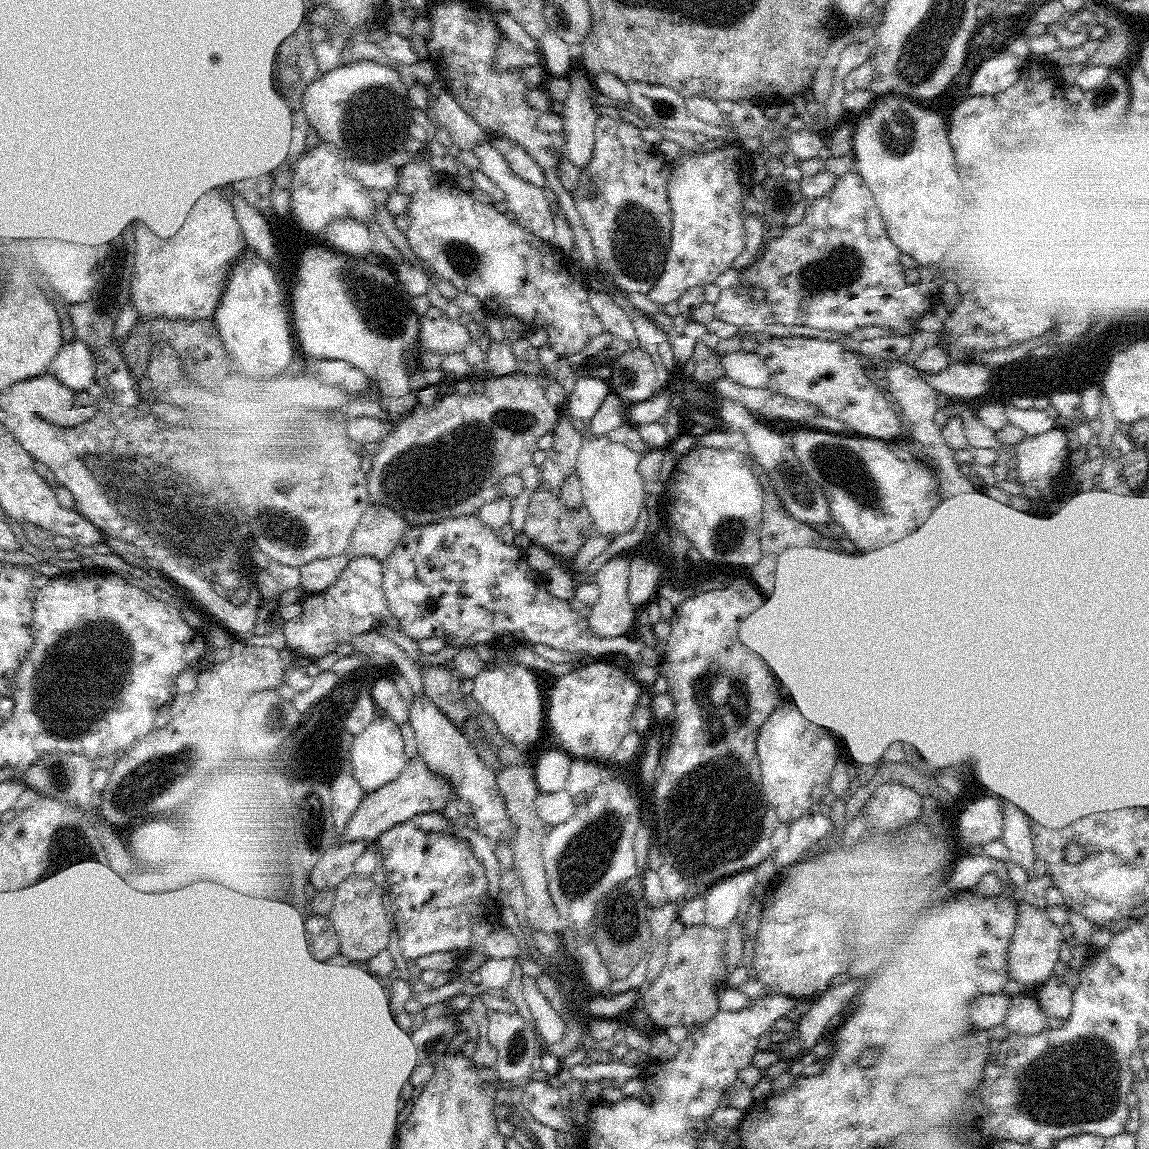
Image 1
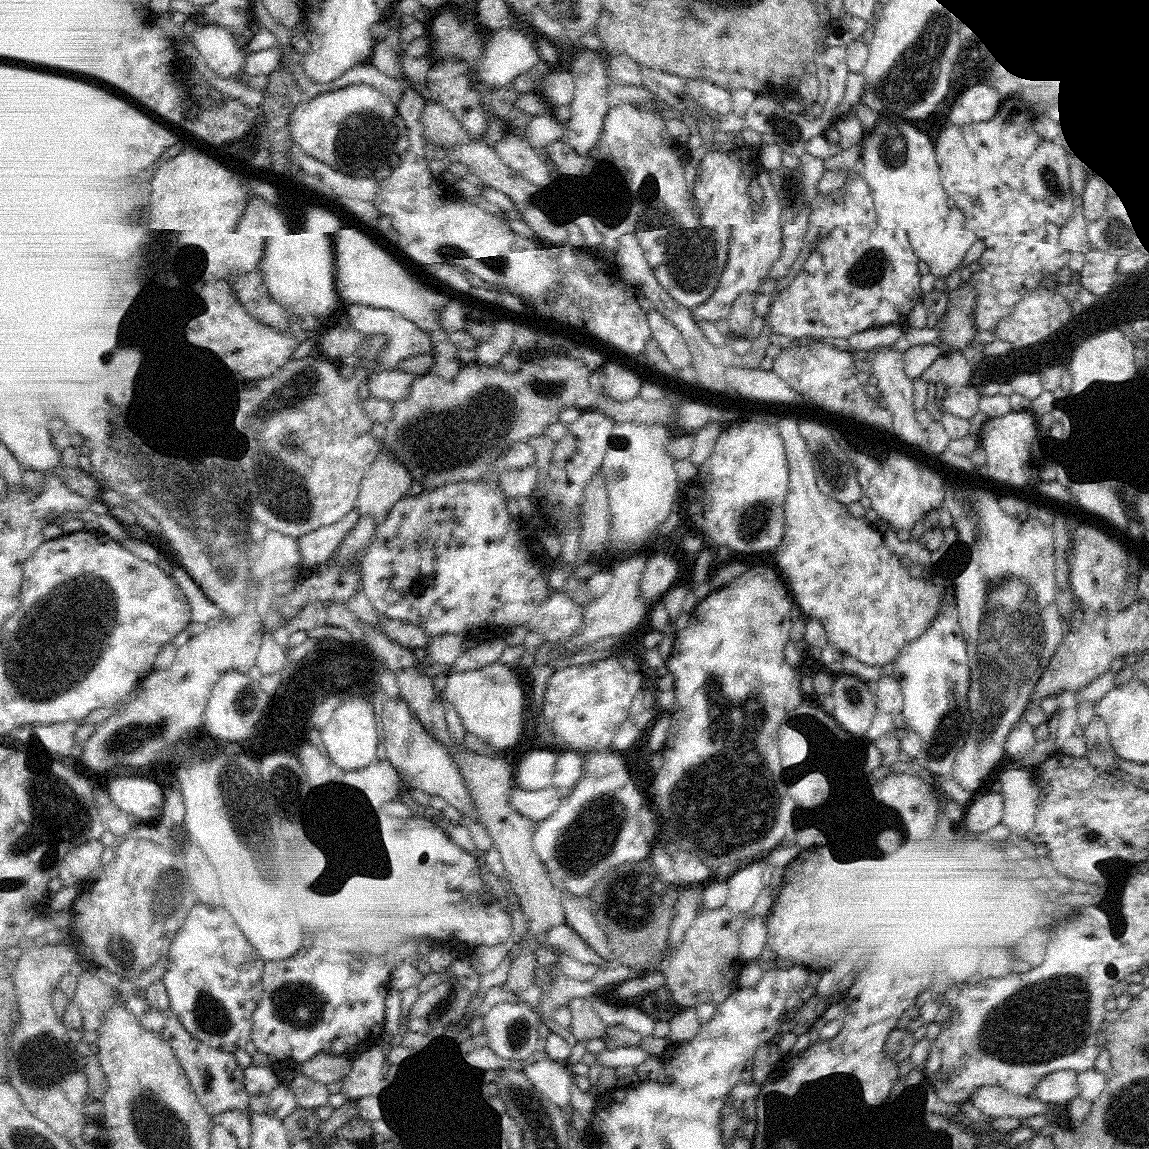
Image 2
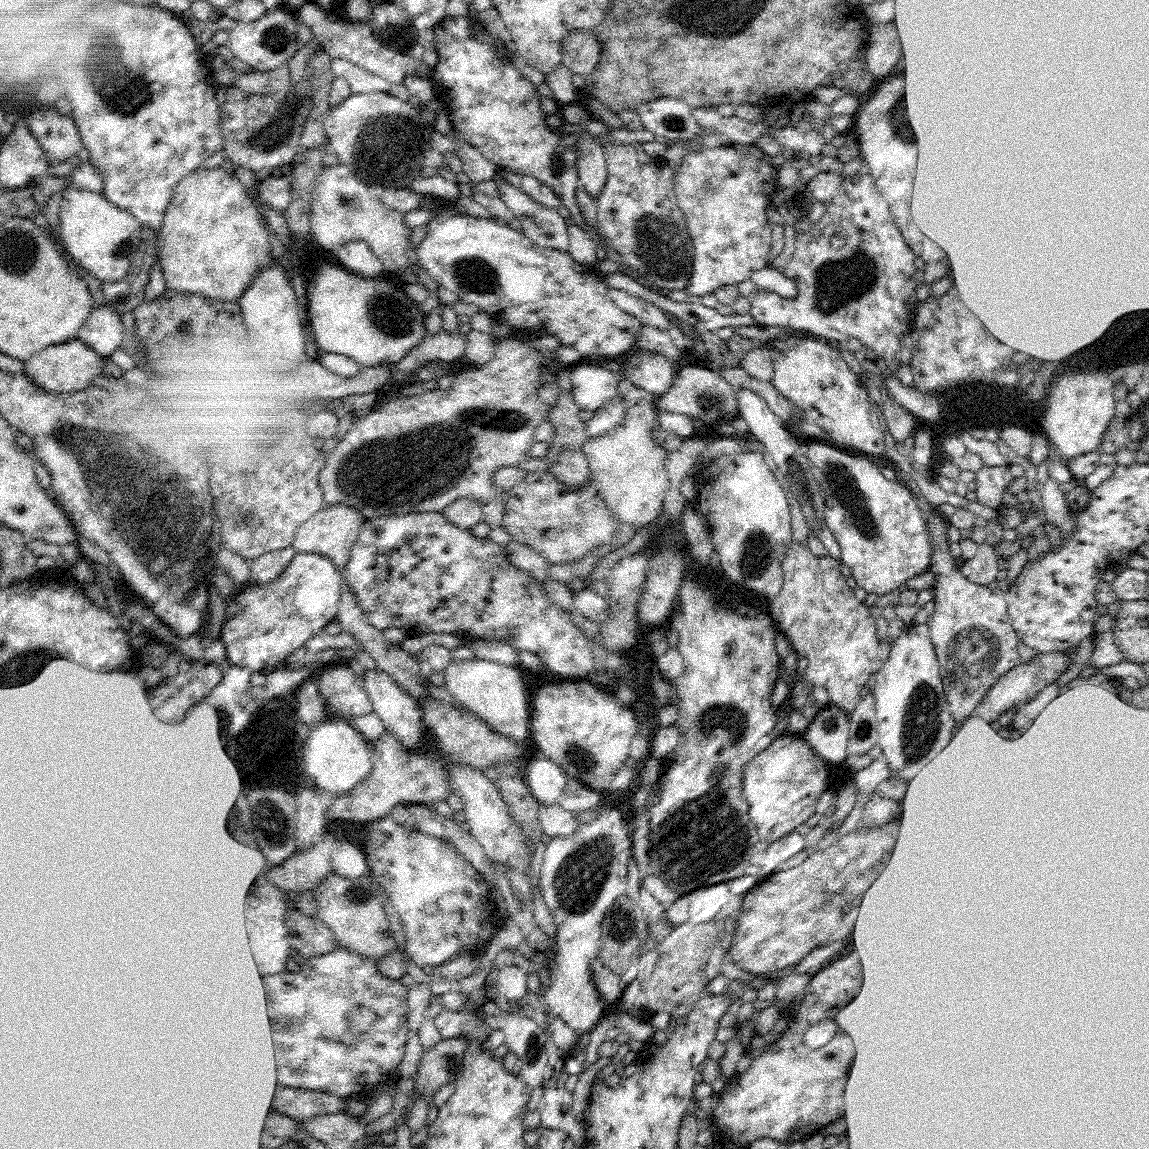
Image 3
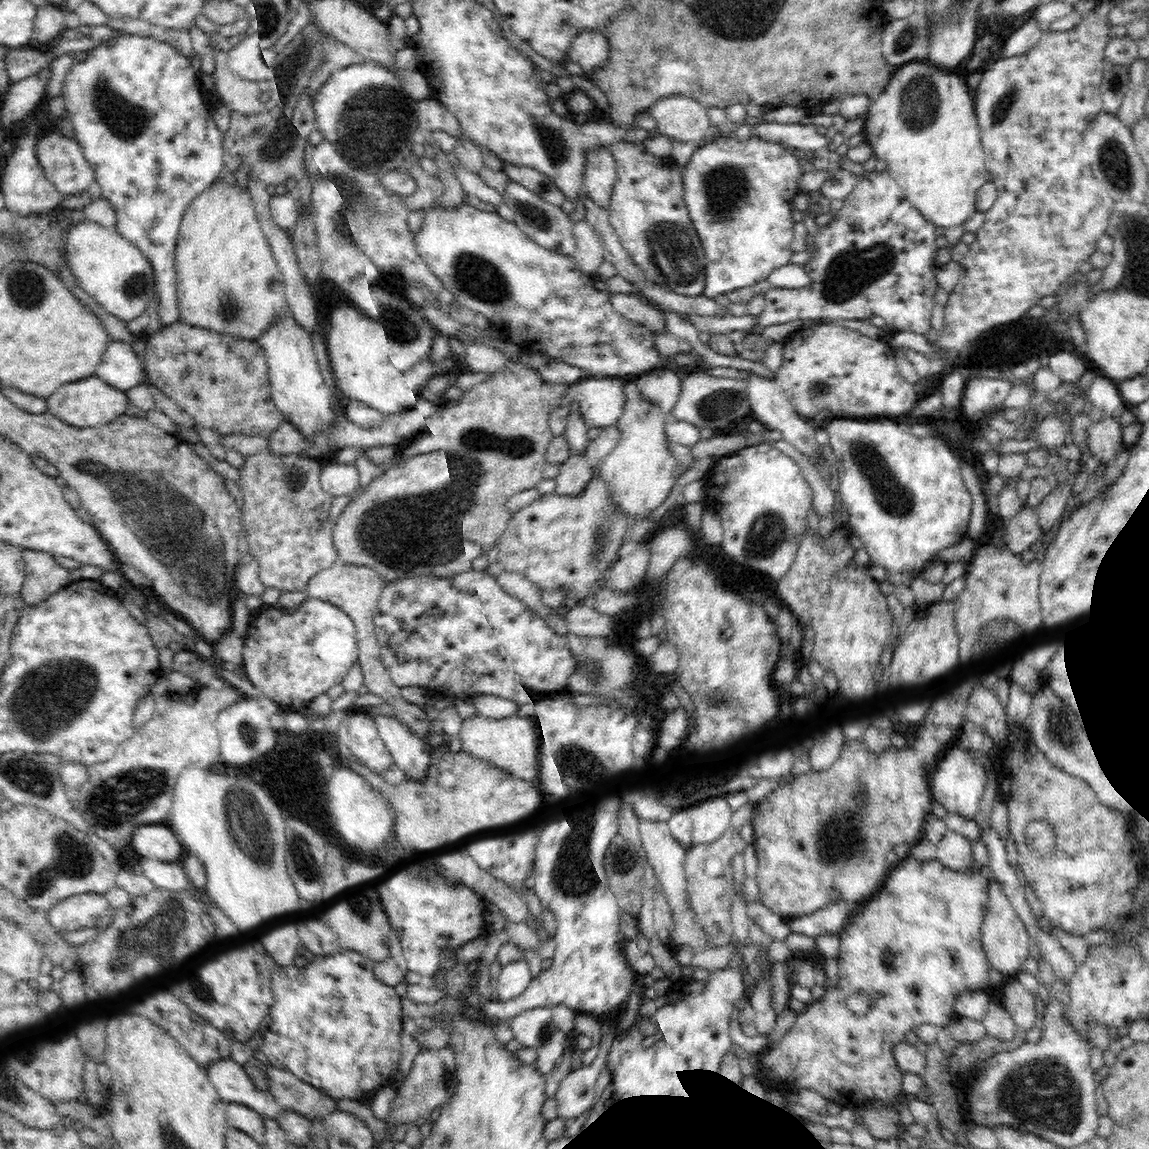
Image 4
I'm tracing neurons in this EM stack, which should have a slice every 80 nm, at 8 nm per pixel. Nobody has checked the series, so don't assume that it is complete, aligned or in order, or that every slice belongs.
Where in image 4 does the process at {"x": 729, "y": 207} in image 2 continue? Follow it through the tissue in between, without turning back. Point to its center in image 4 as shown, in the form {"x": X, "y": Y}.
{"x": 740, "y": 189}

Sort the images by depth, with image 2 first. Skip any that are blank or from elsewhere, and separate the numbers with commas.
2, 1, 3, 4

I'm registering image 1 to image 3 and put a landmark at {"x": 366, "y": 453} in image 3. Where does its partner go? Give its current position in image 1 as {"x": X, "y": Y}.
{"x": 403, "y": 461}

